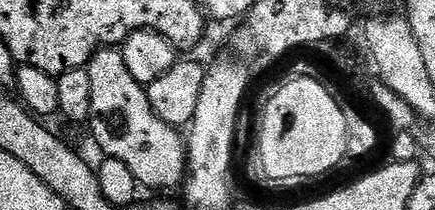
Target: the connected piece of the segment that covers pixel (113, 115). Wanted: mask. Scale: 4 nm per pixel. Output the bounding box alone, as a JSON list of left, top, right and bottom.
[87,48,187,192]

